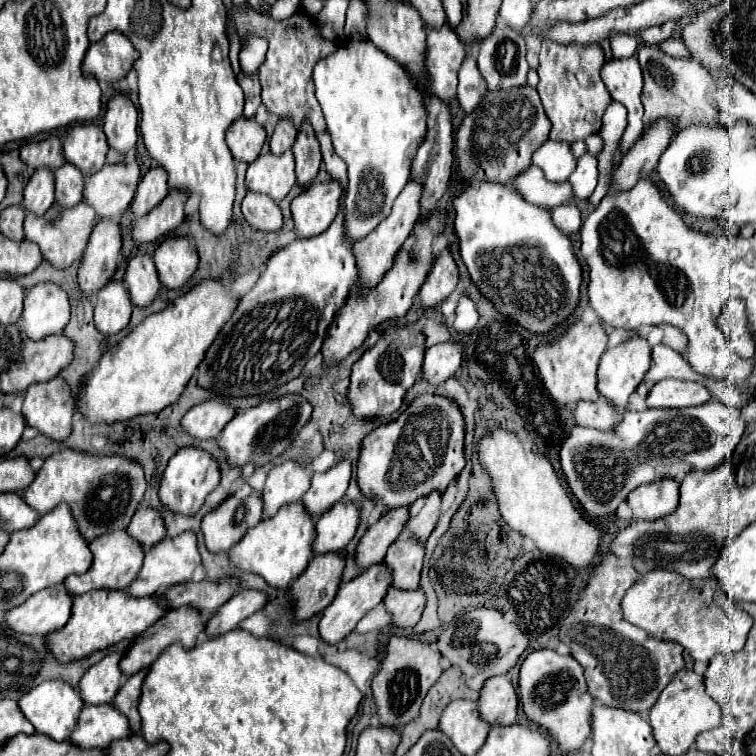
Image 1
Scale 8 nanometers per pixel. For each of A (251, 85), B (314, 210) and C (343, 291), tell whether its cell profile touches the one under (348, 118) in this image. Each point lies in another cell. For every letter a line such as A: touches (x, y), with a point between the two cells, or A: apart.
A: apart
B: touches (342, 197)
C: touches (344, 228)

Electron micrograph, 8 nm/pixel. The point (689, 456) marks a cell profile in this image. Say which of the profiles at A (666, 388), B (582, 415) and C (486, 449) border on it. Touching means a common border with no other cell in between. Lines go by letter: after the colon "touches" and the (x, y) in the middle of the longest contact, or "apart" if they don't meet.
A: touches (680, 407)
B: touches (599, 429)
C: touches (566, 483)

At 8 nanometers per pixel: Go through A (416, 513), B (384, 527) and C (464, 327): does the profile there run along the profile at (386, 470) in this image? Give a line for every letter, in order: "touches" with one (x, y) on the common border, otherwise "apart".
A: touches (424, 496)
B: touches (396, 507)
C: apart

